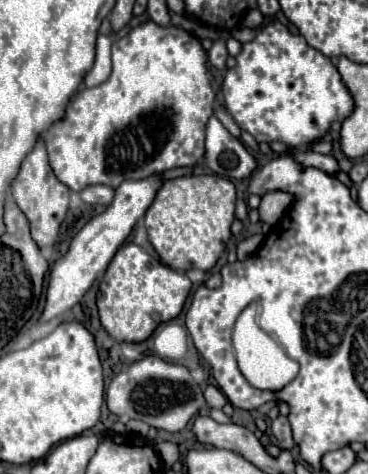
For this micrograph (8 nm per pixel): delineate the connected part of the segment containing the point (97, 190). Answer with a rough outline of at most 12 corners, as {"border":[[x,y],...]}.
{"border":[[92,185],[80,193],[84,203],[110,205],[114,189]]}

